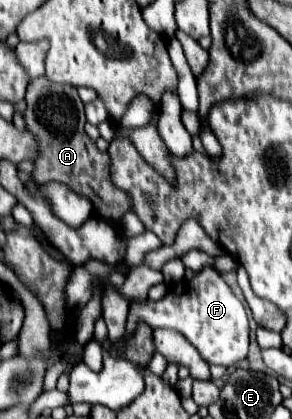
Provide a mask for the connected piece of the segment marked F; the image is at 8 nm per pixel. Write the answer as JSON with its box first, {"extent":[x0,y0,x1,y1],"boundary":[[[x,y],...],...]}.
{"extent":[103,268,249,368],"boundary":[[[205,268],[203,272],[195,274],[191,280],[183,280],[175,284],[165,298],[153,302],[130,302],[126,332],[124,338],[116,343],[106,340],[103,349],[122,348],[125,340],[133,334],[139,321],[144,321],[153,329],[171,328],[182,333],[197,350],[201,358],[209,364],[219,364],[225,368],[235,366],[237,362],[245,360],[249,350],[249,322],[243,304],[231,292],[227,282],[221,278],[219,272]]]}

